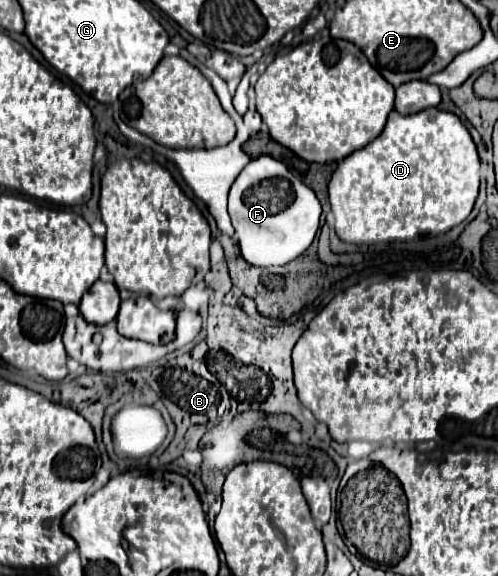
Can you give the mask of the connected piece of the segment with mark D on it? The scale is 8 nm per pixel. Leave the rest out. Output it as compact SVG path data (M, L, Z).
M432 107L414 115L392 111L378 139L338 163L328 193L338 237L376 243L450 231L470 215L478 187L480 157L466 125L458 115Z

